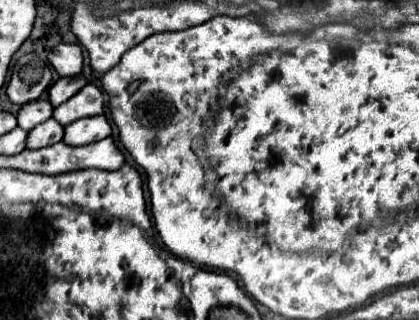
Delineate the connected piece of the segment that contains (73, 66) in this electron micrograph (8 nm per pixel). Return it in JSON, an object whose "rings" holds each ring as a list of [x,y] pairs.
{"rings":[[[57,44],[49,54],[49,64],[59,76],[77,76],[83,68],[83,56],[79,44]]]}

